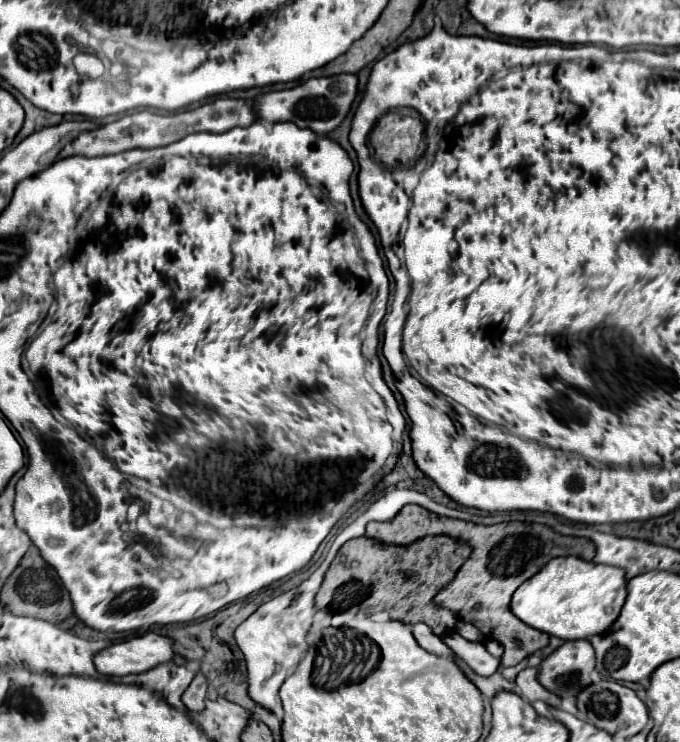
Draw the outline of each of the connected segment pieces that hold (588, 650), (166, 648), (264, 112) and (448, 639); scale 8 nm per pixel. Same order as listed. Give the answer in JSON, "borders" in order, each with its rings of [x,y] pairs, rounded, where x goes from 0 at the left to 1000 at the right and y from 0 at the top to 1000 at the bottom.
{"borders":[[[[865,863],[829,865],[791,898],[791,919],[821,933],[826,943],[844,946],[850,933],[868,922],[868,906],[874,903],[874,873]]],[[[218,852],[179,868],[159,871],[156,876],[141,881],[138,895],[150,908],[185,911],[185,908],[209,908],[232,895],[250,892],[253,887],[256,887],[256,863]]],[[[521,100],[456,105],[435,119],[394,124],[385,132],[376,132],[376,151],[382,162],[391,162],[391,164],[421,164],[424,162],[424,164],[438,167],[441,173],[456,173],[465,181],[482,181],[491,173],[497,173],[512,156],[515,143],[524,132],[524,121],[526,121],[526,105]]],[[[676,854],[653,857],[653,865],[668,876],[674,887],[679,887],[703,911],[721,911],[732,903],[735,889],[715,879],[709,865],[691,865],[682,863]]]]}

